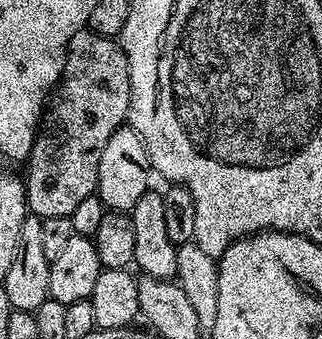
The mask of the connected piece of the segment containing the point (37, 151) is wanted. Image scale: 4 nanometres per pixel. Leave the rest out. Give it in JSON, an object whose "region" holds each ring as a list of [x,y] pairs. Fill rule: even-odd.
{"region":[[[88,29],[75,33],[75,37],[71,37],[71,41],[65,49],[65,67],[61,71],[61,81],[57,84],[51,98],[48,100],[43,112],[41,126],[37,129],[37,136],[35,137],[33,148],[27,160],[29,172],[24,172],[23,175],[25,202],[28,210],[32,212],[32,214],[39,216],[41,220],[47,217],[73,217],[76,216],[76,211],[79,210],[89,198],[91,200],[94,198],[97,190],[97,178],[99,177],[99,157],[103,157],[103,149],[107,145],[107,141],[111,139],[111,133],[115,133],[118,127],[122,126],[122,124],[128,120],[130,101],[131,81],[129,80],[129,66],[127,65],[127,57],[120,42],[118,42],[116,38],[100,35]]]}

